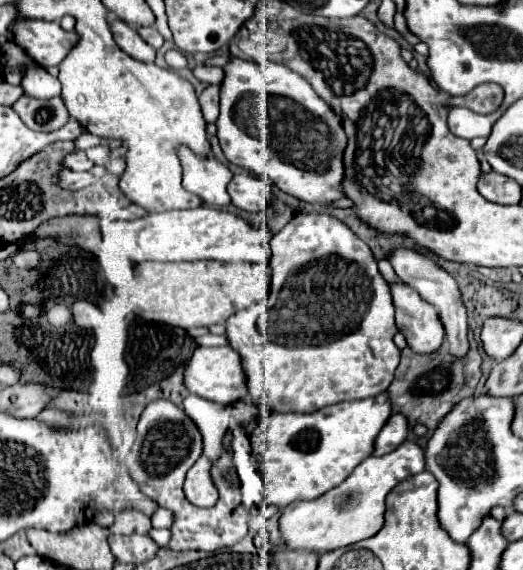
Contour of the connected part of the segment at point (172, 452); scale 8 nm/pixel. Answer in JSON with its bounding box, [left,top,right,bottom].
[123,399,249,553]

